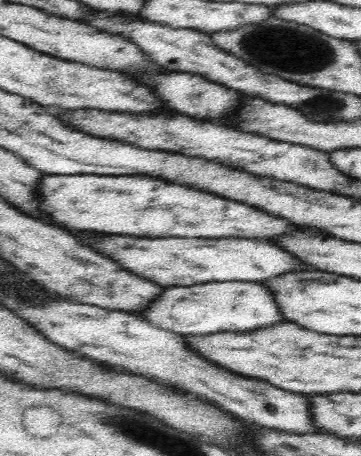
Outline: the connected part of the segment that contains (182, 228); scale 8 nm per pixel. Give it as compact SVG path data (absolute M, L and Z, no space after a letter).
M44 176L42 182L42 208L52 214L56 222L72 230L96 230L104 234L118 236L148 236L148 238L164 238L164 236L180 236L180 238L246 238L246 240L264 240L264 242L280 242L290 232L310 230L308 226L296 226L280 216L272 216L264 210L252 208L250 204L242 204L236 200L228 200L216 196L212 192L156 180L150 176Z

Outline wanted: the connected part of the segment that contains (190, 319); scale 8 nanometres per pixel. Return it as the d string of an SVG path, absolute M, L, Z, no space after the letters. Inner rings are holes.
M242 282L202 284L194 288L170 288L150 308L146 320L156 324L158 328L188 336L210 336L216 332L254 332L258 328L272 328L276 324L286 322L282 310L278 308L276 296L268 286Z

